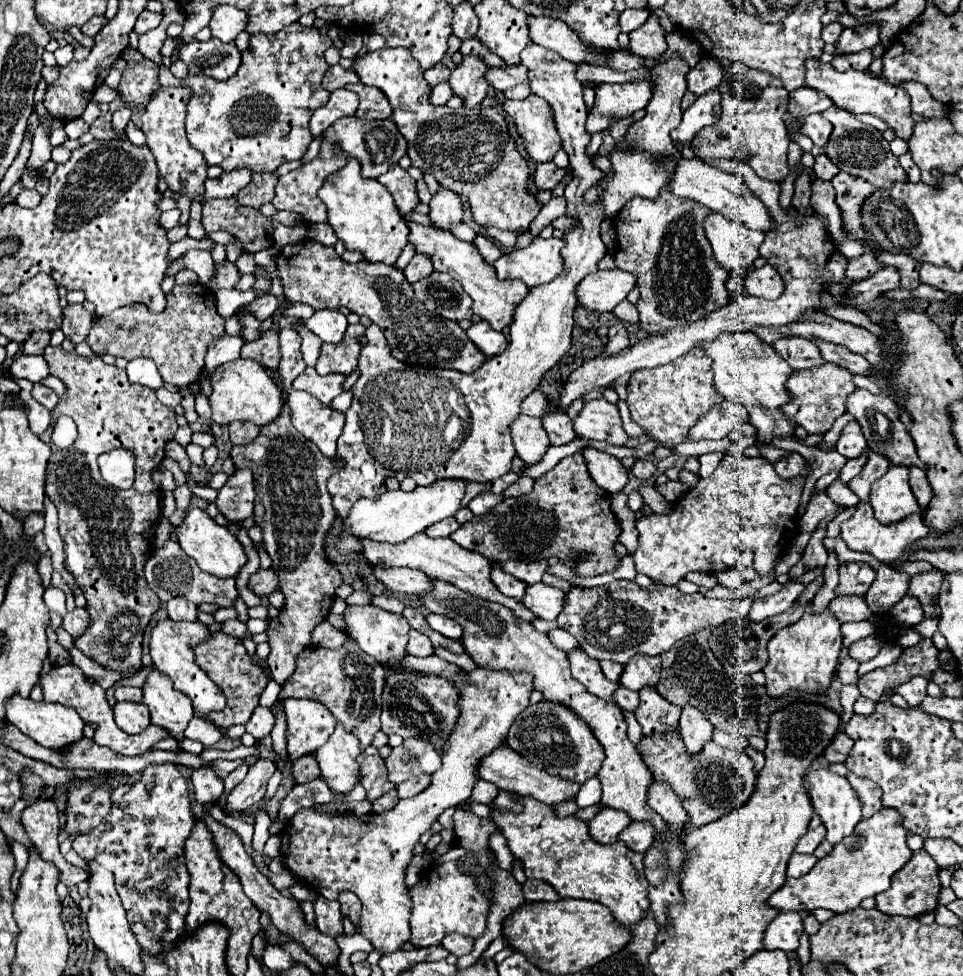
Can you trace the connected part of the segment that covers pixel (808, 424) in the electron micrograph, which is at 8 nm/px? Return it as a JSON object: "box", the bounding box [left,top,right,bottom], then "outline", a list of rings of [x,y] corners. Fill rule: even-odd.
{"box":[783,362,855,434],"outline":[[[831,362],[819,364],[819,368],[809,370],[795,370],[791,378],[787,380],[787,392],[791,392],[791,402],[783,406],[783,414],[791,418],[791,422],[803,426],[809,434],[825,434],[835,418],[847,410],[847,396],[855,392],[853,374],[847,372],[847,368],[839,368]]]}

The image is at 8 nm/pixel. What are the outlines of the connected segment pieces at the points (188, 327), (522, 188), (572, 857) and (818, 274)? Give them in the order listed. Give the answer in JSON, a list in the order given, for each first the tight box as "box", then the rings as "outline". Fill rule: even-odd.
[{"box":[87,284,225,386],"outline":[[[195,284],[175,286],[167,294],[167,308],[163,312],[151,312],[143,304],[131,304],[119,308],[111,314],[99,316],[87,336],[87,344],[95,354],[113,354],[127,360],[133,358],[151,358],[165,382],[177,386],[197,384],[205,370],[205,354],[213,342],[225,334],[223,318],[215,308],[215,294]]]},{"box":[353,48,541,234],"outline":[[[383,48],[367,52],[363,58],[355,58],[353,70],[359,74],[363,84],[381,88],[383,94],[389,98],[395,114],[391,116],[391,120],[395,120],[399,132],[405,136],[409,144],[407,156],[413,160],[413,166],[417,166],[425,174],[433,174],[439,186],[459,196],[465,196],[471,206],[473,218],[479,226],[495,226],[499,230],[511,230],[515,234],[523,234],[529,230],[529,224],[541,212],[541,204],[535,200],[533,194],[529,194],[529,178],[531,178],[529,166],[525,158],[517,152],[515,140],[509,134],[507,120],[497,108],[481,106],[475,108],[475,116],[459,116],[459,118],[457,114],[449,114],[447,106],[435,108],[429,102],[431,86],[425,82],[423,70],[405,48]]]},{"box":[493,798,649,926],"outline":[[[523,798],[523,812],[521,814],[511,814],[511,812],[499,812],[493,810],[493,822],[499,826],[501,834],[507,838],[507,844],[513,852],[515,858],[523,862],[523,870],[527,878],[537,878],[547,884],[551,884],[561,898],[583,898],[583,900],[593,900],[603,906],[607,906],[621,926],[633,926],[639,920],[643,920],[643,914],[649,912],[649,900],[647,900],[647,878],[643,872],[643,854],[627,848],[623,842],[613,842],[609,846],[597,844],[595,840],[589,838],[587,824],[567,816],[567,818],[557,818],[551,810],[551,806],[539,804],[533,798]]]},{"box":[559,159,855,408],"outline":[[[713,159],[713,162],[709,162],[709,164],[713,164],[713,166],[721,168],[721,170],[733,172],[739,178],[743,178],[747,188],[771,212],[771,218],[775,220],[775,228],[771,228],[771,232],[765,234],[765,242],[761,244],[759,254],[783,278],[783,282],[785,282],[783,294],[777,300],[771,300],[771,302],[763,302],[759,298],[749,298],[749,296],[737,298],[735,302],[727,304],[727,308],[719,308],[719,310],[711,312],[711,316],[705,316],[705,318],[701,318],[701,320],[697,320],[693,324],[685,324],[683,328],[675,328],[675,330],[665,332],[661,336],[647,336],[641,342],[637,342],[635,346],[629,346],[629,348],[625,348],[619,354],[597,356],[593,360],[583,362],[569,376],[569,380],[563,386],[563,392],[559,396],[559,406],[561,408],[567,408],[575,398],[585,396],[593,388],[609,386],[611,382],[615,382],[623,374],[631,374],[635,370],[657,368],[657,366],[669,364],[671,360],[687,354],[701,340],[711,342],[723,332],[747,332],[747,330],[757,328],[757,326],[783,326],[783,324],[789,324],[791,320],[799,320],[799,316],[803,316],[803,312],[807,308],[819,308],[821,312],[825,312],[831,306],[847,304],[847,290],[855,282],[845,276],[849,260],[839,250],[833,248],[833,242],[829,240],[829,234],[827,234],[827,228],[825,228],[825,222],[821,218],[817,218],[817,216],[803,216],[795,208],[783,208],[779,204],[779,192],[781,192],[779,182],[771,182],[771,180],[759,178],[755,174],[755,170],[749,168],[747,162]]]}]

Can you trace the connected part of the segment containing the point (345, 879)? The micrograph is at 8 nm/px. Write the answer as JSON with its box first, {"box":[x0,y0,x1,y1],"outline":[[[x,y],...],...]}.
{"box":[281,668,533,954],"outline":[[[477,668],[467,674],[467,680],[469,680],[469,684],[455,682],[459,696],[461,696],[459,698],[461,714],[459,714],[459,720],[457,720],[453,734],[449,736],[449,744],[445,746],[443,764],[431,776],[433,780],[427,790],[423,790],[421,794],[417,794],[413,798],[399,800],[391,812],[365,814],[359,818],[353,814],[319,814],[313,808],[301,808],[291,818],[291,822],[287,824],[287,828],[281,836],[281,840],[283,840],[281,852],[283,852],[285,864],[299,880],[305,880],[311,888],[315,888],[327,900],[335,900],[337,894],[343,890],[351,890],[359,896],[359,900],[363,902],[363,914],[361,914],[359,922],[355,924],[355,928],[359,934],[363,934],[373,944],[373,948],[379,954],[393,954],[397,950],[403,950],[403,944],[411,936],[411,930],[409,930],[411,900],[409,900],[407,886],[405,886],[405,868],[413,858],[413,846],[419,842],[419,836],[431,828],[435,818],[445,808],[459,806],[461,802],[469,800],[471,790],[477,782],[477,776],[475,776],[477,762],[505,740],[507,730],[513,724],[513,720],[519,716],[519,712],[523,712],[527,708],[529,696],[533,690],[533,682],[531,682],[529,674],[509,674],[503,670]]]}

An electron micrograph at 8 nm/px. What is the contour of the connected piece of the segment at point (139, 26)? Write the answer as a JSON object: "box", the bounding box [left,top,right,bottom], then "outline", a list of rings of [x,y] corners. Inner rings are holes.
{"box":[135,10,163,34],"outline":[[[143,10],[143,12],[139,14],[137,24],[135,24],[135,32],[137,32],[137,34],[145,34],[145,32],[149,32],[149,30],[157,28],[157,26],[159,26],[159,22],[161,22],[161,18],[163,18],[161,14],[155,14],[155,12]]]}

